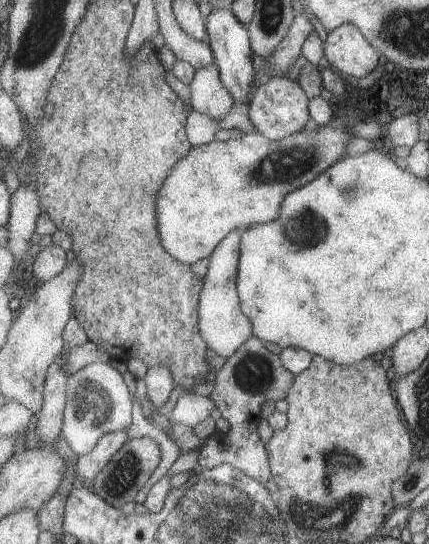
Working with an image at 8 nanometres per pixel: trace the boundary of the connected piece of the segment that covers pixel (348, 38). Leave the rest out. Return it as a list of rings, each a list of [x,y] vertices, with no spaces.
[[[353,23],[329,32],[324,45],[327,61],[346,79],[374,77],[380,71],[380,52]]]

